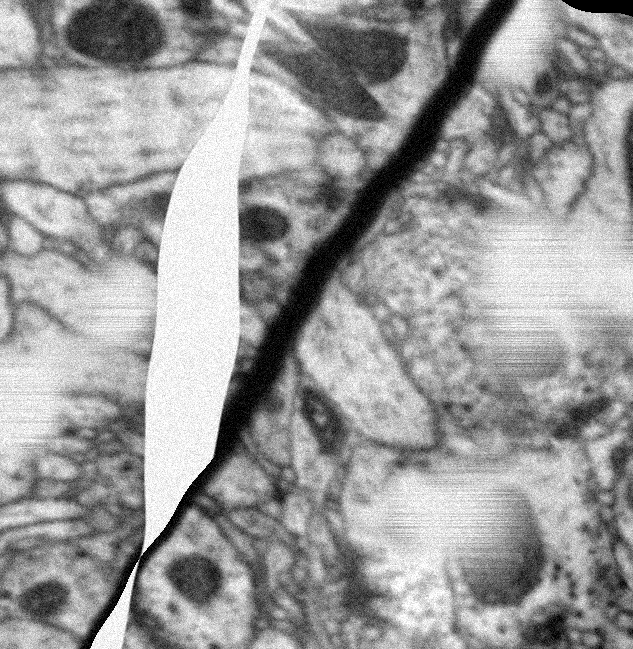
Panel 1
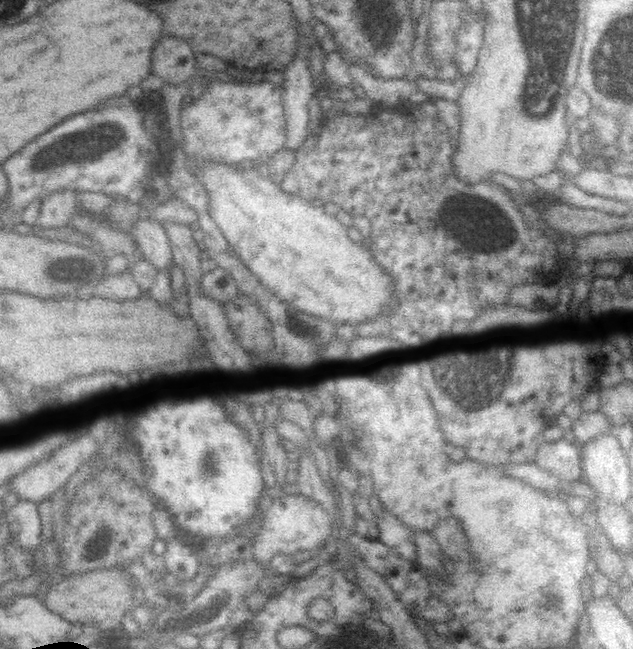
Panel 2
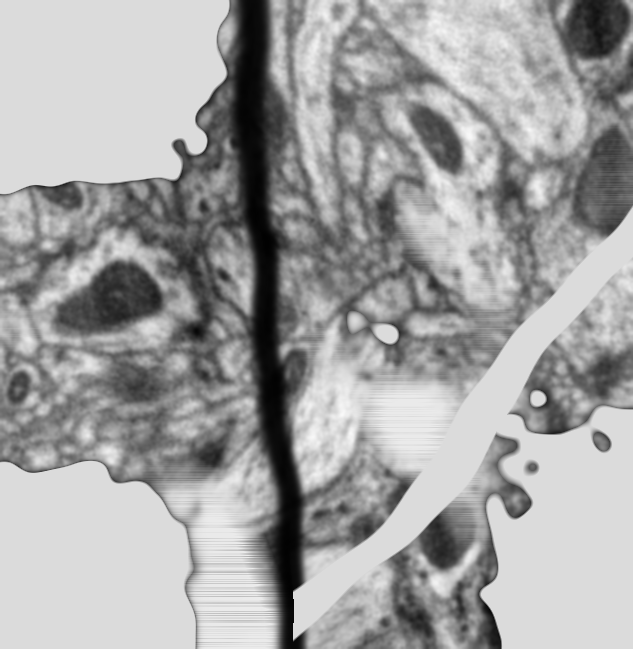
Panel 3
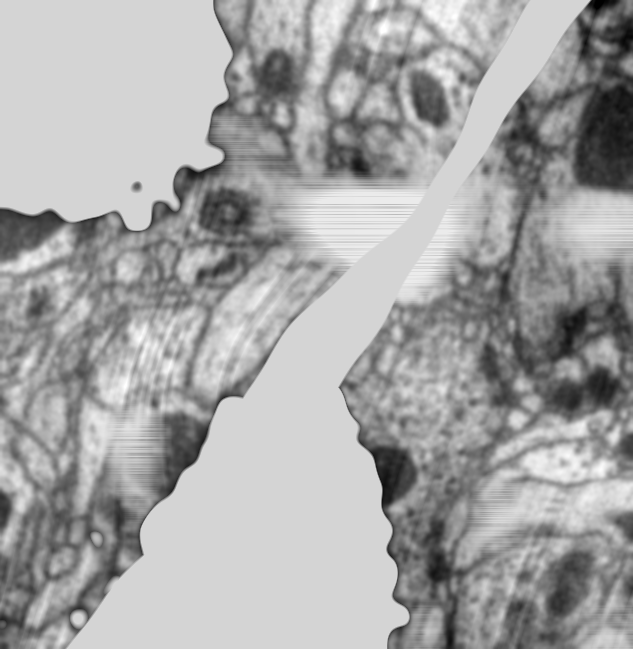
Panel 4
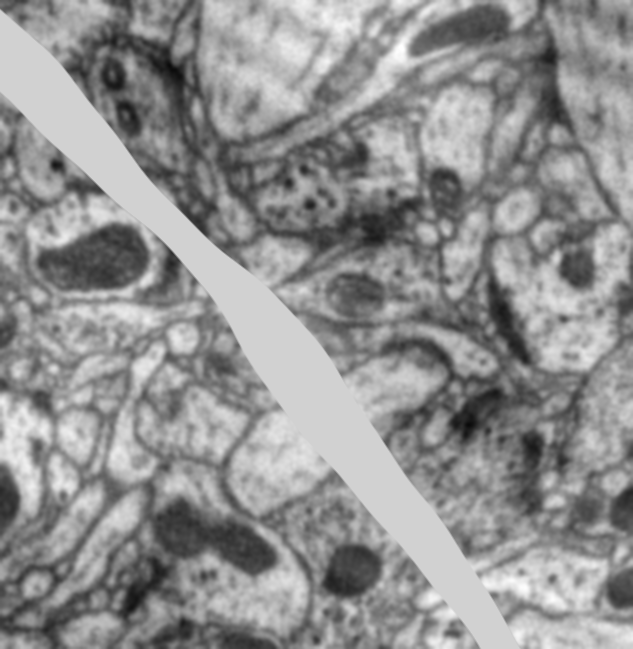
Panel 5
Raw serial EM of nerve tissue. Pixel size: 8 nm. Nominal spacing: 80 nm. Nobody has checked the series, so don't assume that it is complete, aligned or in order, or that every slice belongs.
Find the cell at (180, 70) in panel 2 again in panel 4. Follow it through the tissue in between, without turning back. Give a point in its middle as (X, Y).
(557, 124)

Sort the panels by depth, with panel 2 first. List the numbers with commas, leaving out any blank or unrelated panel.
2, 1, 3, 4, 5

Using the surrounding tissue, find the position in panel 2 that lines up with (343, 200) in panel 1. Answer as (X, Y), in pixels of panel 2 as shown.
(179, 93)

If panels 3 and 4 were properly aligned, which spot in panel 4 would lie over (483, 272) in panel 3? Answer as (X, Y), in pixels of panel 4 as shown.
(483, 227)

